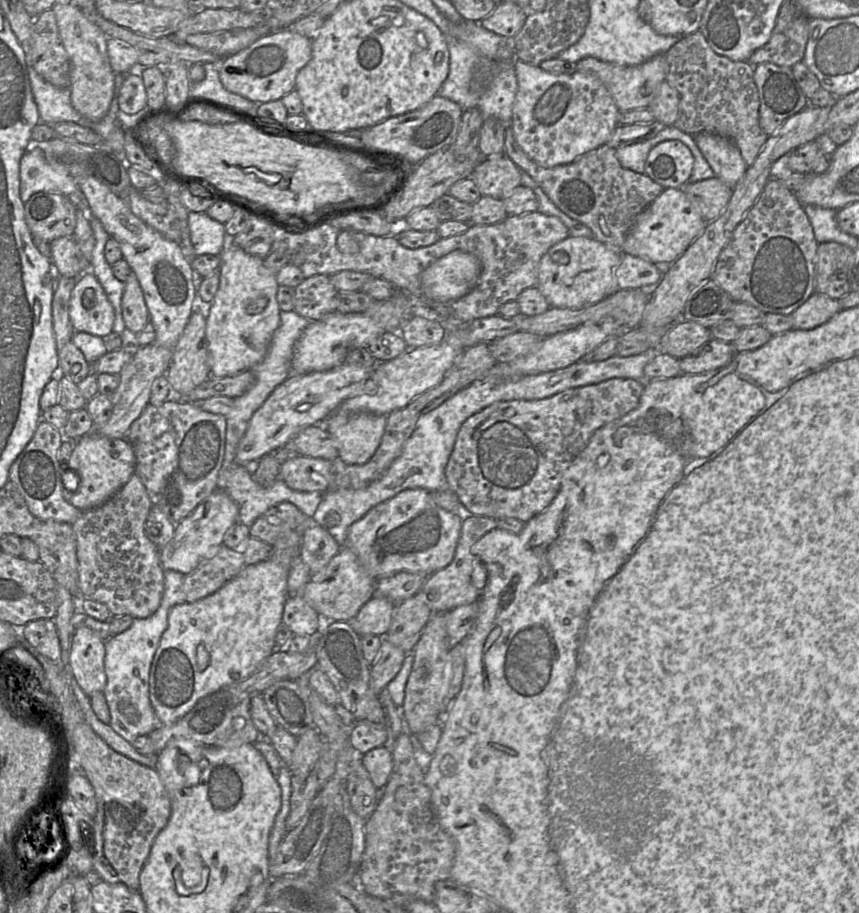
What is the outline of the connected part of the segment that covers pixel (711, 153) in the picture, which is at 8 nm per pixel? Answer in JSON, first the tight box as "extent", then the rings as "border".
{"extent":[694,132,747,188],"border":[[[709,132],[694,135],[694,140],[714,175],[734,188],[747,169],[737,146],[728,138]]]}

